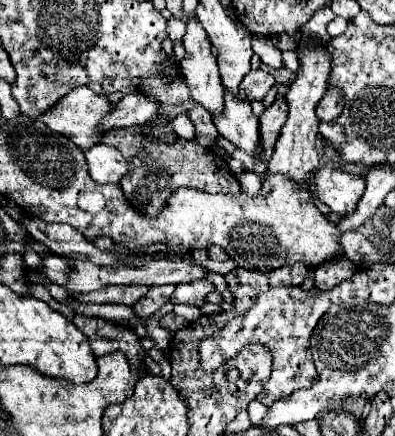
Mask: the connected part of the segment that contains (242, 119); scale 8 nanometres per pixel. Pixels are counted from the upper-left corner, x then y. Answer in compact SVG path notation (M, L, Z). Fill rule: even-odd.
M224 91L224 111L220 115L212 115L216 129L222 137L226 137L236 147L254 155L258 147L258 117L252 113L248 101L236 99L236 95L228 95Z

